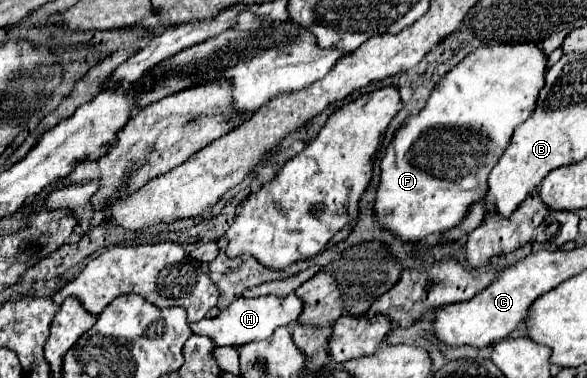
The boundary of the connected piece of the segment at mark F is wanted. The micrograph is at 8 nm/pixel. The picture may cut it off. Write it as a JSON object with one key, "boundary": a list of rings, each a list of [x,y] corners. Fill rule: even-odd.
{"boundary":[[[506,44],[478,48],[458,62],[434,88],[426,106],[418,116],[408,116],[388,146],[380,168],[380,184],[376,190],[374,216],[376,222],[392,236],[406,244],[422,242],[430,234],[438,234],[456,226],[474,202],[488,192],[488,174],[496,166],[500,154],[508,146],[512,130],[528,120],[536,94],[544,84],[546,56],[534,44]]]}

